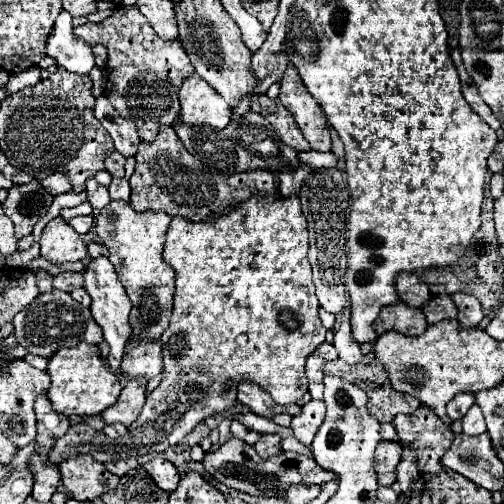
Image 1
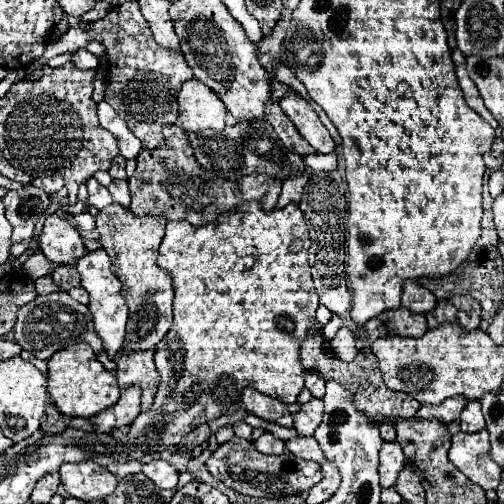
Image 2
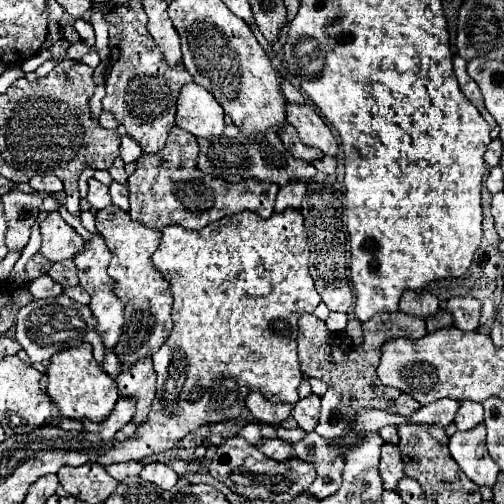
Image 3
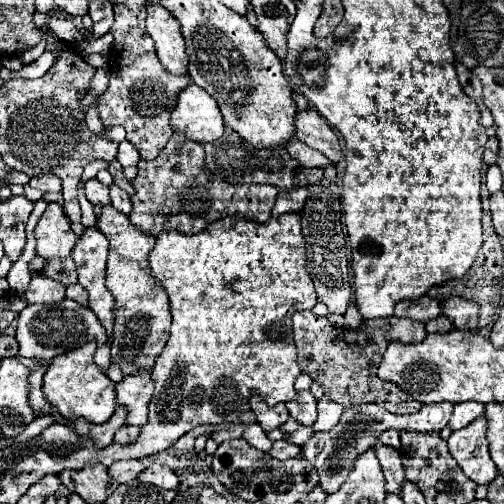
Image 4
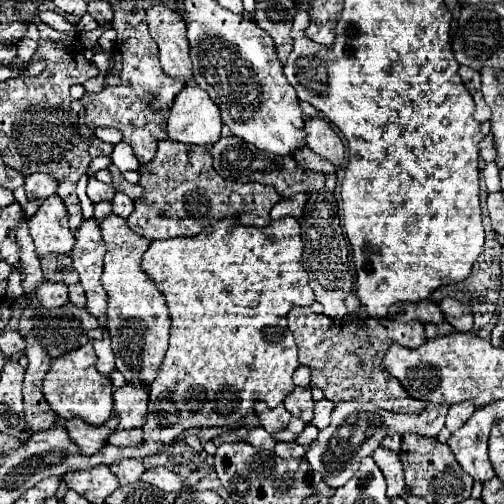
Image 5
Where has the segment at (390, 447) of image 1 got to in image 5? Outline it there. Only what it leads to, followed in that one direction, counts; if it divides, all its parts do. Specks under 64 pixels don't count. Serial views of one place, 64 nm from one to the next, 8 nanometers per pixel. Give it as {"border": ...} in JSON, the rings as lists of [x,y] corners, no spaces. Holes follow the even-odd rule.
{"border":[[[378,448],[372,456],[374,456],[376,464],[380,466],[380,470],[388,482],[388,496],[390,498],[404,496],[406,484],[404,484],[404,472],[402,472],[400,456],[388,448]]]}

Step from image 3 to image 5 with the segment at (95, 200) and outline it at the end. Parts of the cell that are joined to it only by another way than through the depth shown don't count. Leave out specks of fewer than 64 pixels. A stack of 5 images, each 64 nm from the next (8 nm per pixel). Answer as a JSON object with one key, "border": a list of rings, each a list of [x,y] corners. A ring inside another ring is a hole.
{"border":[[[94,176],[88,178],[88,198],[96,204],[96,202],[112,202],[114,196],[114,186],[98,182]]]}

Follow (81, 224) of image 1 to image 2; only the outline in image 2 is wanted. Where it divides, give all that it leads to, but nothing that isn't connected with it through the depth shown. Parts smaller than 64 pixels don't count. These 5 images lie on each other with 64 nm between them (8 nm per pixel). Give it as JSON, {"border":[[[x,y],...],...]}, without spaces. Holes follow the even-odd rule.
{"border":[[[90,212],[76,214],[74,220],[76,220],[76,228],[78,228],[78,230],[82,230],[82,232],[90,232],[90,230],[94,230],[94,216],[92,216]]]}

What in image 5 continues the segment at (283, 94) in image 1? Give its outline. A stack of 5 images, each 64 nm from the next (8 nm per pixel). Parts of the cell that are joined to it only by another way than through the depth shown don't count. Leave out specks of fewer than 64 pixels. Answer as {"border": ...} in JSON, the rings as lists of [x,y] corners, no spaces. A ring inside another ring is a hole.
{"border":[[[312,116],[304,120],[304,132],[306,132],[306,146],[320,154],[322,158],[330,160],[334,166],[342,166],[344,162],[344,144],[340,136],[334,132],[334,128],[322,118]]]}

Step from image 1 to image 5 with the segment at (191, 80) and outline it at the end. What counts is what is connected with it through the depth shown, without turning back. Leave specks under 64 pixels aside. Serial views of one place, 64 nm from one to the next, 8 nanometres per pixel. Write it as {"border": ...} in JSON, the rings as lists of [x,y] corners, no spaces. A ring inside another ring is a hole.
{"border":[[[186,84],[186,88],[176,96],[168,116],[170,138],[206,146],[220,140],[220,130],[222,120],[216,104],[202,88]]]}

